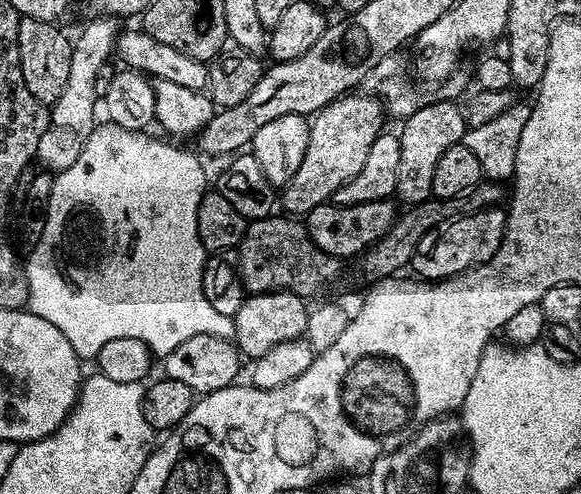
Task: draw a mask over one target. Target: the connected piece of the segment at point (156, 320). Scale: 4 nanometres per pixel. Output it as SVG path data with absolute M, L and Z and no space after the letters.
M106 121L104 125L94 125L83 152L79 152L79 160L75 160L71 168L60 171L53 179L41 239L30 249L33 251L29 254L29 262L27 258L24 263L29 289L27 309L35 316L43 316L43 320L55 324L55 328L59 328L59 332L63 332L63 336L71 340L71 348L75 348L78 358L82 360L96 359L99 348L103 348L103 344L107 344L110 340L123 340L124 338L143 340L143 344L147 344L151 352L171 351L179 344L183 344L183 340L191 340L191 336L200 334L232 339L233 319L215 312L215 308L211 308L210 302L203 296L203 268L207 251L199 240L199 228L197 227L199 200L207 192L205 170L200 162L202 159L192 149L191 151L180 150L179 147L172 146L169 142L148 138L148 133L140 130L128 130L110 121Z

